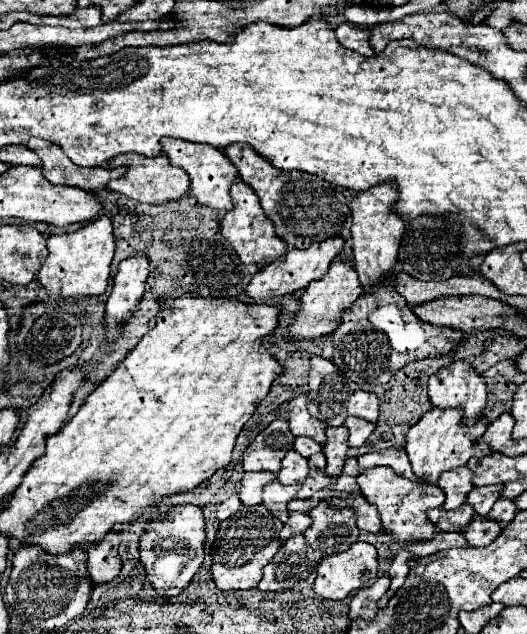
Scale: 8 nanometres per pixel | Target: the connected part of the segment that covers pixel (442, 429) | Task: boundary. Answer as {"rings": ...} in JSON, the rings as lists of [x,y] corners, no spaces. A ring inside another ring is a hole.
{"rings":[[[430,409],[418,423],[414,423],[408,429],[406,435],[406,453],[410,457],[416,477],[420,477],[424,483],[436,485],[440,473],[462,467],[472,457],[490,455],[492,449],[482,441],[484,431],[486,431],[486,419],[480,419],[472,427],[464,427],[460,409]]]}

